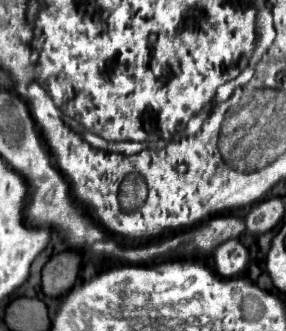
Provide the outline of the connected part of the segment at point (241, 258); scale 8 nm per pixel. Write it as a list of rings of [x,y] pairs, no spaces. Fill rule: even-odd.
[[[228,240],[214,252],[216,272],[222,278],[234,278],[244,272],[249,263],[249,251],[240,240]]]

